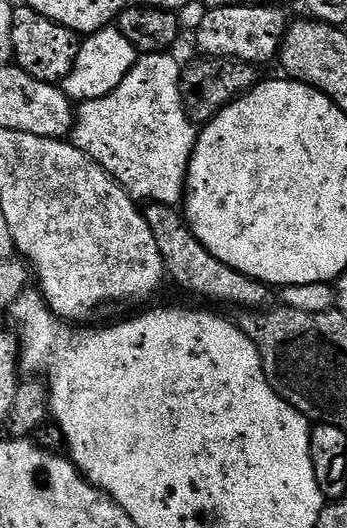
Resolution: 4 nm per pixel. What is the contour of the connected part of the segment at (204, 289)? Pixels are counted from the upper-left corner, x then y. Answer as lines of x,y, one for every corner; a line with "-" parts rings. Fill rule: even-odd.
149,203
144,206
143,212
151,227
151,235
155,235
155,243
159,243
159,251
170,282
173,280
187,292
194,293
205,301
238,305
238,310
241,311
261,311
270,304
270,286
261,281
252,281
247,275
227,267
227,263
219,263
219,259
215,259
215,255
208,253
203,243
197,241
196,235
189,229
188,221
174,206

